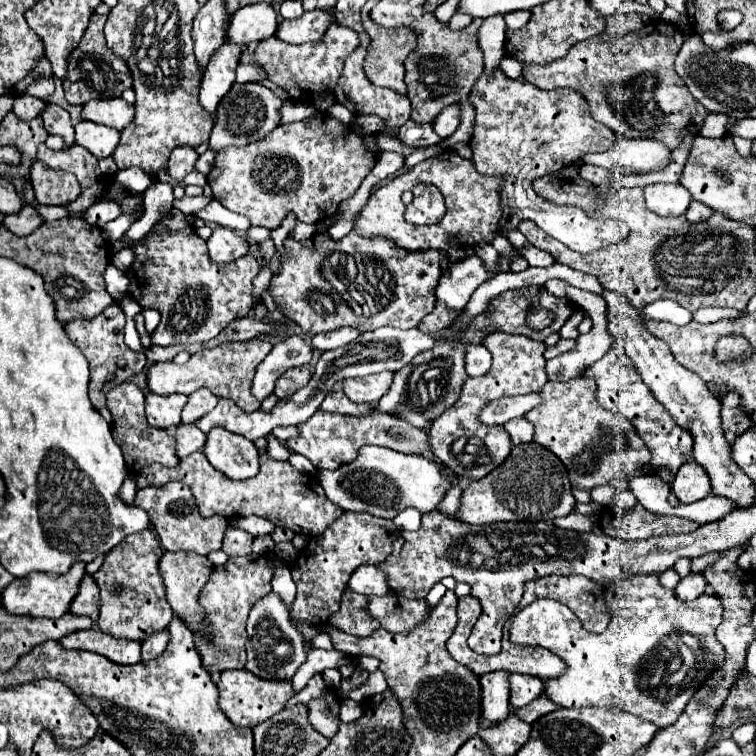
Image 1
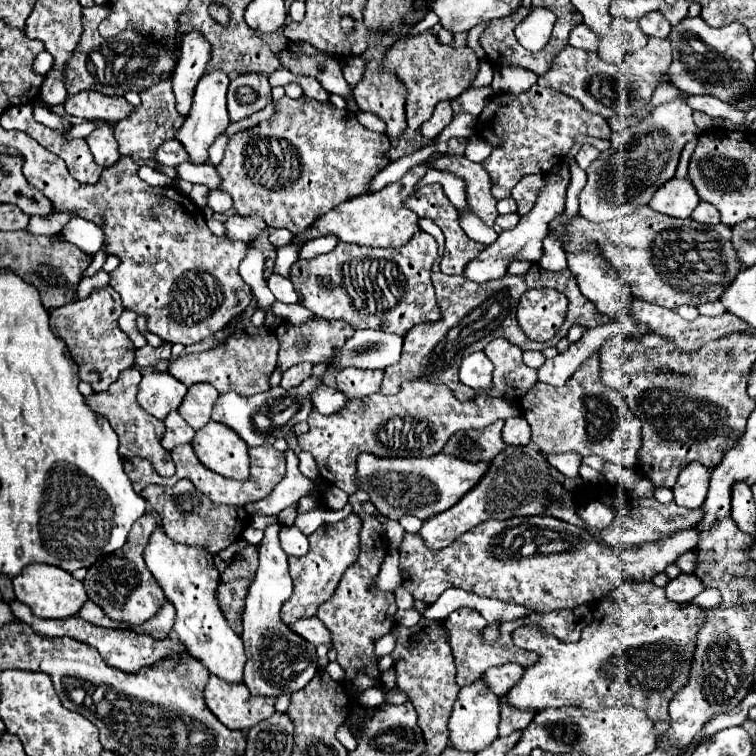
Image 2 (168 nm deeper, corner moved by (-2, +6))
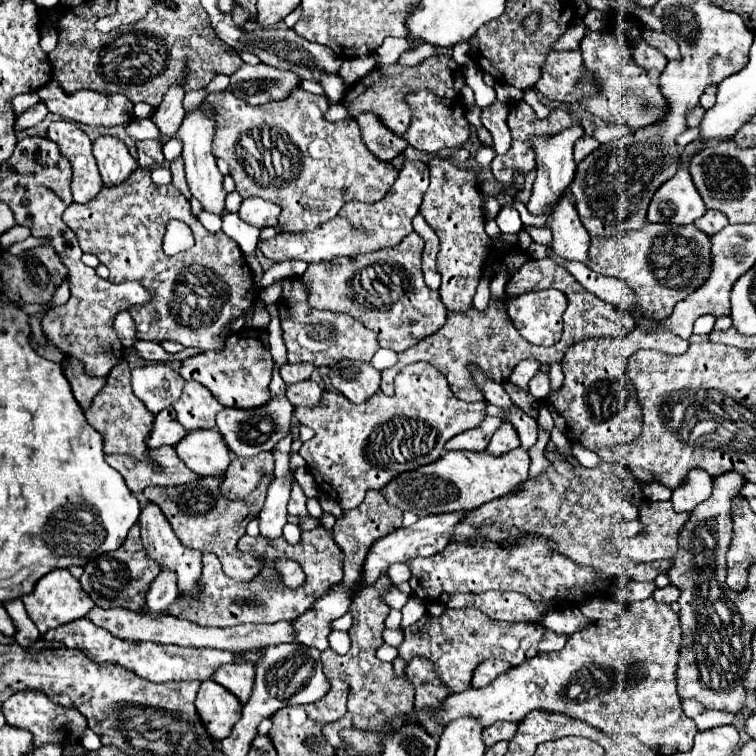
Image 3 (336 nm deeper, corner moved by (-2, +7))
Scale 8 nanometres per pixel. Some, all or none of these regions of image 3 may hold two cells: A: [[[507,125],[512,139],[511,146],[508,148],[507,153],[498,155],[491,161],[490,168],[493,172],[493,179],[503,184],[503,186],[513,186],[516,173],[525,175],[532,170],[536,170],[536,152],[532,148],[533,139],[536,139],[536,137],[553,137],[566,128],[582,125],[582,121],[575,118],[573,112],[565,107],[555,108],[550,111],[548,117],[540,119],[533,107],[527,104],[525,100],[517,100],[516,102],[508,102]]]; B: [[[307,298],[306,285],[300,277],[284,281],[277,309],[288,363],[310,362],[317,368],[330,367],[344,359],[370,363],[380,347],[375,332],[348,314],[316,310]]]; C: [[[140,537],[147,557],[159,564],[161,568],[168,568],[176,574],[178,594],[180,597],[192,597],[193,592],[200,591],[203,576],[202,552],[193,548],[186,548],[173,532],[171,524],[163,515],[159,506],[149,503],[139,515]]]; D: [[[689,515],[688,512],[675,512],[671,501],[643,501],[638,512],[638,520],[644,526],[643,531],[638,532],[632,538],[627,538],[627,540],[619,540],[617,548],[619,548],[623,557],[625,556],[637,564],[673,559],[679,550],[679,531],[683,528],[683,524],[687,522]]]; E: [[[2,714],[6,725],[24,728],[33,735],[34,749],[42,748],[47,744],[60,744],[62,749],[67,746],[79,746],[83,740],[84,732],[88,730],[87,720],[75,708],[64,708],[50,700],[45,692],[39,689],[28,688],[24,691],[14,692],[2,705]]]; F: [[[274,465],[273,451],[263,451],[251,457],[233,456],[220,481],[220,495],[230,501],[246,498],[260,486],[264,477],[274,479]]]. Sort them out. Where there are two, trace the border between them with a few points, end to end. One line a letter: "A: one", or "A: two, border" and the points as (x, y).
A: one
B: one
C: one
D: one
E: one
F: one

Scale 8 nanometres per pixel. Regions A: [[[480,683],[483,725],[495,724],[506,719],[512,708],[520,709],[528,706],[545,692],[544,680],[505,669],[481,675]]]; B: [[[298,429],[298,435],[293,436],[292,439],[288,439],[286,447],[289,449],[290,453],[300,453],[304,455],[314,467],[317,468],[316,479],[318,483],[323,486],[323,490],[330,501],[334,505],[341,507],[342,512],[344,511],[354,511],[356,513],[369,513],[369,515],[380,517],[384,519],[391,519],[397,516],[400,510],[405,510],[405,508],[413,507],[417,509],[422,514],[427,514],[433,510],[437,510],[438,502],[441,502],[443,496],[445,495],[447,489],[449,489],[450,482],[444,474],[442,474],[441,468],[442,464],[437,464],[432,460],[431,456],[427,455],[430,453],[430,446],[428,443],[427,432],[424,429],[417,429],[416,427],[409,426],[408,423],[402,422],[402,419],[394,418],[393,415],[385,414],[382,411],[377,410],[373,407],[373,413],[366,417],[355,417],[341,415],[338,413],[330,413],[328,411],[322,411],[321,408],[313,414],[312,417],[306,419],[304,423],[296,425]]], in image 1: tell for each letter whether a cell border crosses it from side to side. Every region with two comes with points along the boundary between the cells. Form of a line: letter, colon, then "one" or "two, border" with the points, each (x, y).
A: two, border (512, 673), (509, 678), (508, 698), (512, 707)
B: two, border (426, 455), (365, 444), (348, 462), (334, 469), (318, 470)

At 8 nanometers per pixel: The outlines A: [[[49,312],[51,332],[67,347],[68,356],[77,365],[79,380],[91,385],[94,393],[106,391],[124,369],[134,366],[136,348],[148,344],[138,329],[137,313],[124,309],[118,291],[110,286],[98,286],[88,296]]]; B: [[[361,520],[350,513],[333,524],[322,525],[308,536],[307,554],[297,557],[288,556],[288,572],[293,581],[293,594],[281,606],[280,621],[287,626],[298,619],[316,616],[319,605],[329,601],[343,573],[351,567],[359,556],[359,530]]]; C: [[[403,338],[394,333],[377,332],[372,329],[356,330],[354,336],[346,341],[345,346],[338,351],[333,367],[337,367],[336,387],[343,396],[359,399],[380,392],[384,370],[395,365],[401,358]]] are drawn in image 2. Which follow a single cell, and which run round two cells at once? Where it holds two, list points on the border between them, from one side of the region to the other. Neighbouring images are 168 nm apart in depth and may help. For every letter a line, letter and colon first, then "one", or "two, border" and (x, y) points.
A: two, border (124, 309), (117, 318), (118, 328), (136, 347)
B: one
C: two, border (340, 369), (347, 365), (352, 365), (358, 368), (383, 370)

